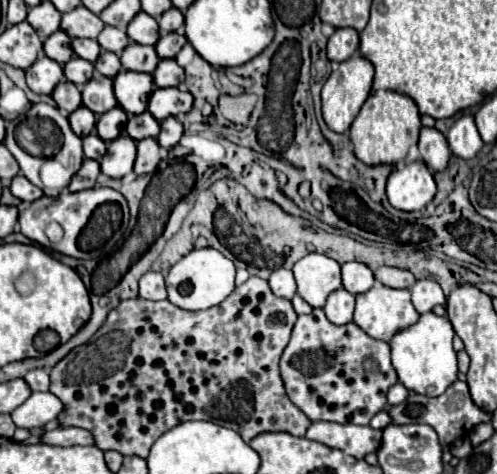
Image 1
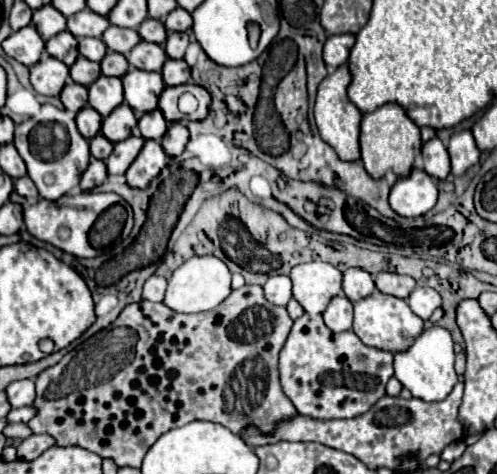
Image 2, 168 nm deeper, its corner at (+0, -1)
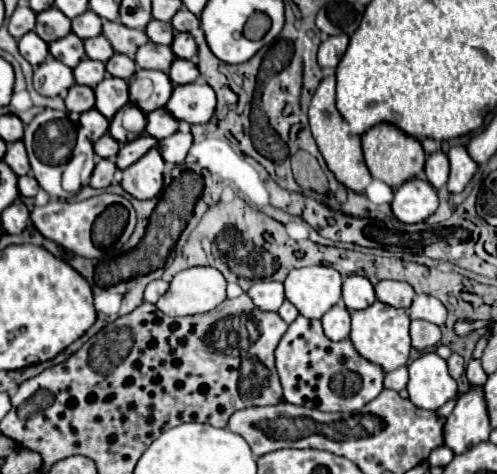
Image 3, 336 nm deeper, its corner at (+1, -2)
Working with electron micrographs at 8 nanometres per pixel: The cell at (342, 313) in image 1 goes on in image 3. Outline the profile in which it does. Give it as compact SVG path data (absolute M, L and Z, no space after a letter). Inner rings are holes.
M343 302L335 304L335 308L331 308L331 312L327 312L323 318L323 330L325 330L325 336L333 342L341 342L345 338L349 338L349 324L351 324L351 318L349 318L349 310L345 308Z

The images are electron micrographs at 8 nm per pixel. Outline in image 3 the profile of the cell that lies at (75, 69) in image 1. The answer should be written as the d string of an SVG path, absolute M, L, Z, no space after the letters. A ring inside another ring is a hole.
M83 58L77 64L77 68L73 70L73 74L75 74L77 84L85 84L85 86L95 88L105 78L107 70L105 70L103 62L97 62L97 60L91 60L91 58Z

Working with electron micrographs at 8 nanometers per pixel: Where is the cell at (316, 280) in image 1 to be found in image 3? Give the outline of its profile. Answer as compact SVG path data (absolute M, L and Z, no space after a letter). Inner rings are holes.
M329 266L291 270L285 278L285 298L305 318L321 318L341 300L341 274Z

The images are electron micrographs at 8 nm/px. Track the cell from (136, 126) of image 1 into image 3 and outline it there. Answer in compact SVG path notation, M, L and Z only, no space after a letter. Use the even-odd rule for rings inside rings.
M159 108L159 110L153 110L147 114L147 128L145 130L157 140L175 134L177 128L179 128L179 120L175 120L165 108Z

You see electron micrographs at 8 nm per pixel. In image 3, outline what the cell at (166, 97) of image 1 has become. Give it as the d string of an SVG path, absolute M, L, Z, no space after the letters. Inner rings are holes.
M185 84L175 86L167 110L189 124L205 124L215 112L215 92L209 84Z

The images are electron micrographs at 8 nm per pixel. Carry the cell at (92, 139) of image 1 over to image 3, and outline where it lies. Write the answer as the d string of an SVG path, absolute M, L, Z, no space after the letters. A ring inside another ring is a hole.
M109 134L101 136L93 146L95 146L95 154L97 154L97 156L101 156L101 158L107 158L107 160L115 162L117 152L119 152L119 142L117 142L117 140L113 140Z

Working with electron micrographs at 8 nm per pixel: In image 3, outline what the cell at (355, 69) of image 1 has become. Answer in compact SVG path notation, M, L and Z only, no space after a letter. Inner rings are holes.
M335 76L321 80L321 84L319 84L319 88L311 100L311 106L309 106L309 124L311 124L313 138L319 146L319 152L323 154L327 168L333 172L337 182L341 182L343 186L347 186L349 190L353 190L357 194L365 194L367 184L373 178L365 166L365 160L363 160L361 138L351 134L349 126L345 124L345 120L341 118L341 114L335 108Z

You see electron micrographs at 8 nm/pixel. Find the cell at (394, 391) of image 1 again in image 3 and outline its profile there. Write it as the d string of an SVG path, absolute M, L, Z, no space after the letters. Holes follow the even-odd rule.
M401 366L393 372L389 372L385 376L385 388L391 388L391 390L403 390L407 386L407 380L409 380L409 374L407 374L407 366Z

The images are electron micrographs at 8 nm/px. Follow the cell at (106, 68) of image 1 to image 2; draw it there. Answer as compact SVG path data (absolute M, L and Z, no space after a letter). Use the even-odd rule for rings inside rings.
M108 51L106 57L102 59L100 67L102 67L102 75L122 77L122 75L128 71L128 61L124 59L124 55L114 53L114 51Z

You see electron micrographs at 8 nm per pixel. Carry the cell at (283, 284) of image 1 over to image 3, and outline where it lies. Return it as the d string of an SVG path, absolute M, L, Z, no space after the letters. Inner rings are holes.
M261 280L259 284L253 284L247 294L251 296L253 304L259 310L267 310L267 312L277 312L279 306L285 300L285 292L283 292L281 282L265 282L265 280Z

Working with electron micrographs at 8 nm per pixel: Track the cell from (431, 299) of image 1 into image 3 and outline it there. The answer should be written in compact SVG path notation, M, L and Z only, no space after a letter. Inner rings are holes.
M421 294L421 296L415 296L415 300L409 308L409 316L421 318L421 320L427 320L427 322L441 326L447 320L447 310L441 304L441 300L433 298L429 294Z

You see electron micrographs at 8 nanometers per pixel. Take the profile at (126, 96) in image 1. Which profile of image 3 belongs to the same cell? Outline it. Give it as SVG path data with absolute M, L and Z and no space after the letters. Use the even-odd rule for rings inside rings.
M137 70L135 72L137 78L149 78L153 82L153 94L147 98L147 100L141 100L141 102L135 102L145 114L157 110L157 108L163 108L167 104L167 100L171 98L171 92L173 92L173 84L169 80L169 76L165 72L159 72L159 70Z

